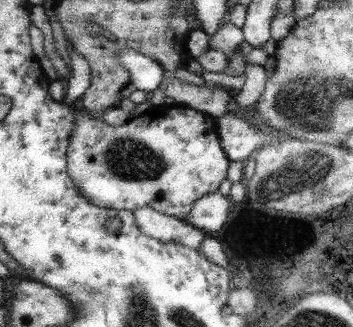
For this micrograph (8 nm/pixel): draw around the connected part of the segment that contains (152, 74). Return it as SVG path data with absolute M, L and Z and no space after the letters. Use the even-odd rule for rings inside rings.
M128 47L120 51L119 61L131 71L129 82L139 90L151 93L162 87L165 81L165 67L161 66L161 63Z

